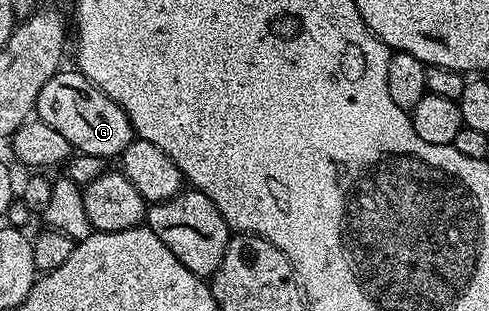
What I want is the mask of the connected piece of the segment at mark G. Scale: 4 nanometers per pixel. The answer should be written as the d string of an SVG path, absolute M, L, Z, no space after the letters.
M59 71L47 79L47 83L43 83L43 91L39 91L37 96L36 120L59 131L59 135L63 135L63 139L67 139L67 143L71 143L77 153L106 159L120 158L121 152L135 139L133 125L127 119L123 107L96 89L80 71L65 72Z

